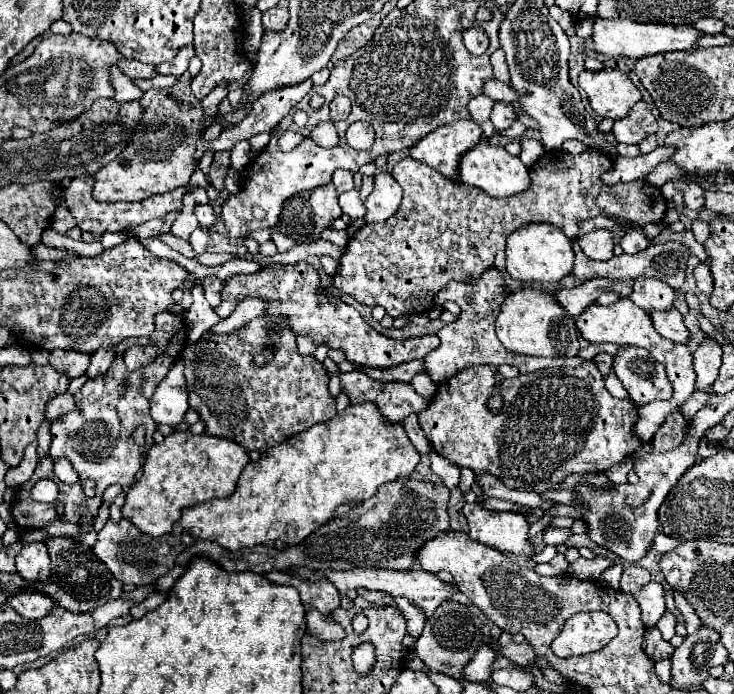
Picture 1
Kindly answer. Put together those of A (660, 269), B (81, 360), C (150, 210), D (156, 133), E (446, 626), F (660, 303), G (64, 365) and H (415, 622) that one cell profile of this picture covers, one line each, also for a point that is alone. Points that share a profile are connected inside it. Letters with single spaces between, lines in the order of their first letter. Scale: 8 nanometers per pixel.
A
B G
C
D
E
F
H

